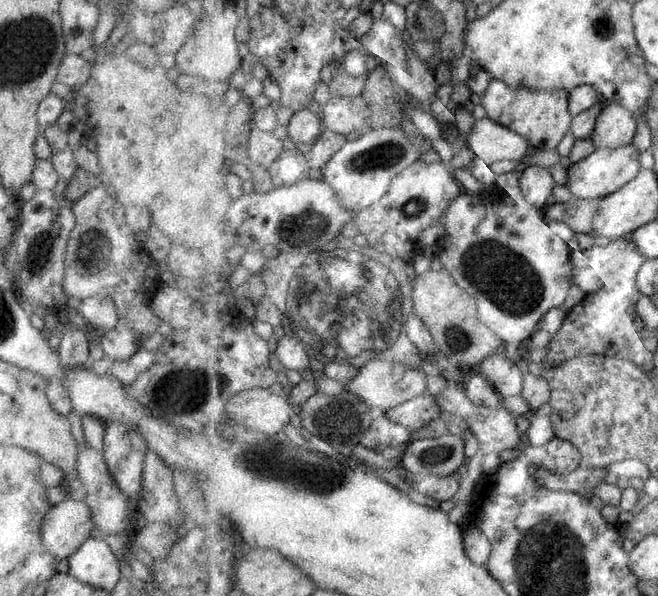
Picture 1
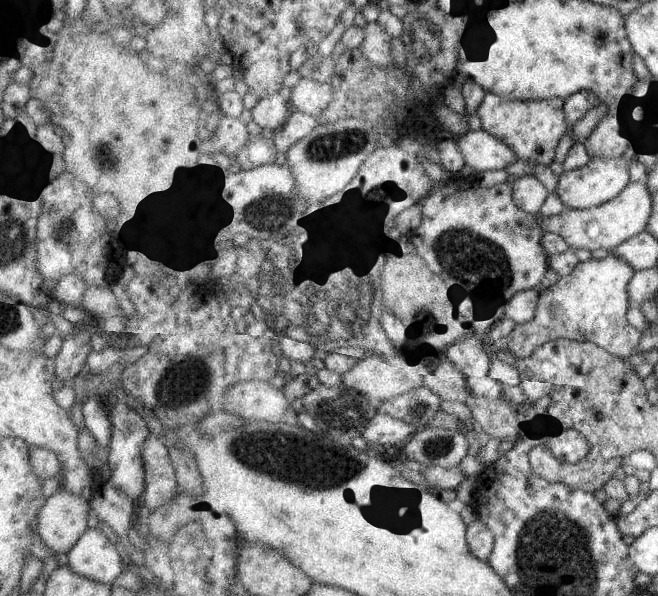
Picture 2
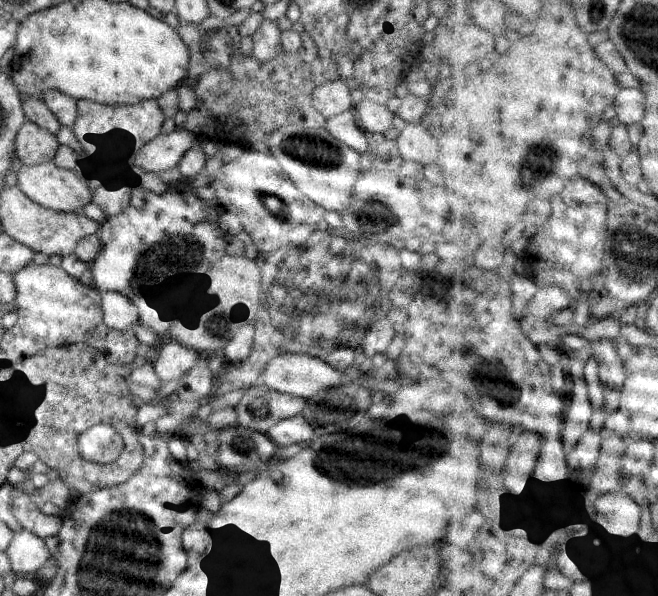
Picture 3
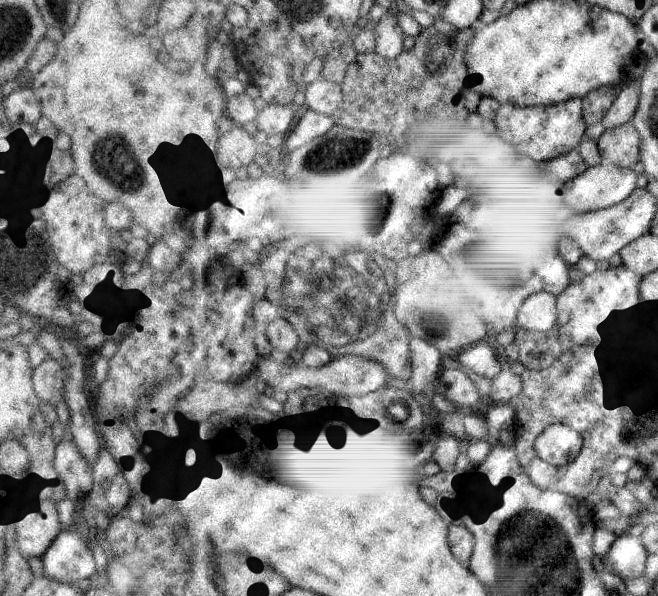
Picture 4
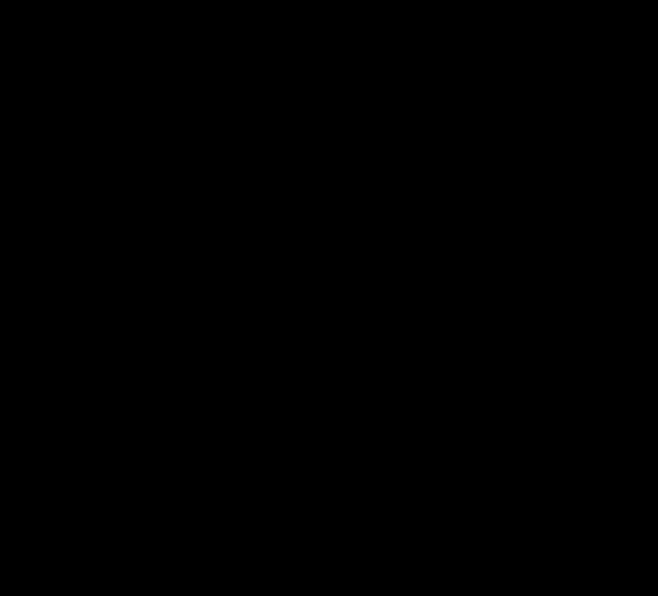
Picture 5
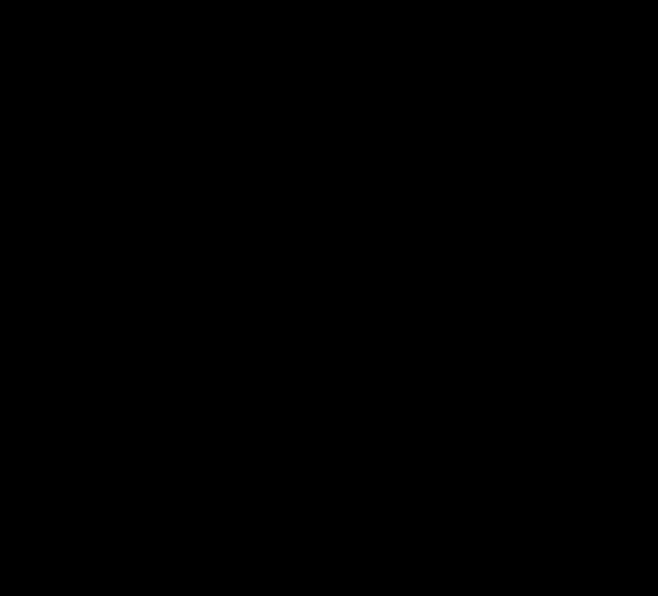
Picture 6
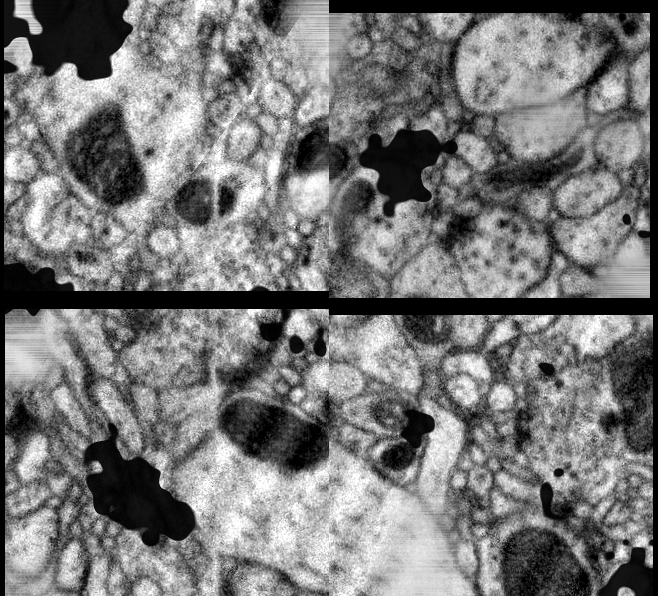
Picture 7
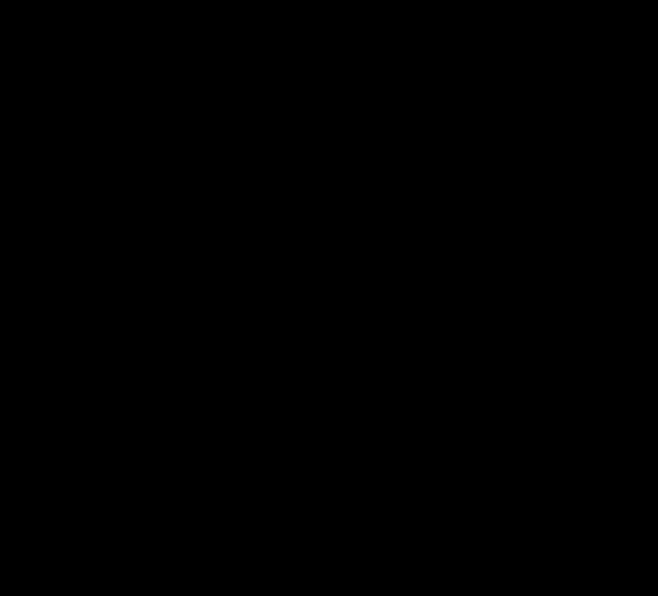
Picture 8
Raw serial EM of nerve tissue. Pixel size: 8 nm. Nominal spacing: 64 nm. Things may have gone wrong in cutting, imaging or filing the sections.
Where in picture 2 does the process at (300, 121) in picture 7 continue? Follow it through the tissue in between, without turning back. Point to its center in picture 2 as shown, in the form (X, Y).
(300, 125)

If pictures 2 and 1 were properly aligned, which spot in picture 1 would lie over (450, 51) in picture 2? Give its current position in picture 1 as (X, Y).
(454, 41)

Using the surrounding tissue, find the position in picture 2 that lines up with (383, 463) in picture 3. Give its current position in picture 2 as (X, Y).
(291, 466)

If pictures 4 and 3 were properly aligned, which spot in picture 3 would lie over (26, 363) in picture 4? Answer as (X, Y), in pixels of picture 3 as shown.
(631, 363)

